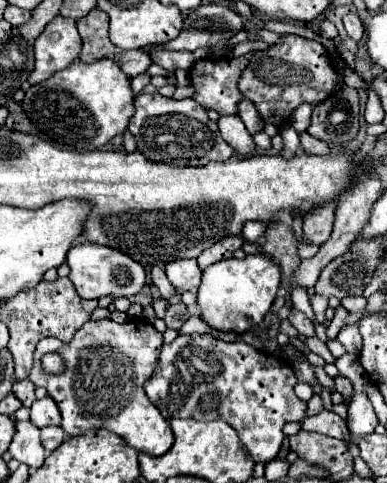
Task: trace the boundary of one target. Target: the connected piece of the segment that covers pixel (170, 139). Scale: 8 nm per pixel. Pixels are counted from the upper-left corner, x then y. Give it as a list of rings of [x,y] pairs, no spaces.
[[[140,94],[134,100],[134,106],[136,106],[136,114],[130,118],[128,130],[136,136],[138,150],[148,160],[170,162],[170,164],[178,164],[178,166],[204,166],[206,162],[212,162],[212,160],[224,162],[224,160],[228,160],[228,158],[234,156],[234,148],[224,142],[224,138],[222,138],[216,122],[208,118],[208,114],[204,112],[204,108],[194,98],[176,100],[176,98],[164,98],[160,94]]]

